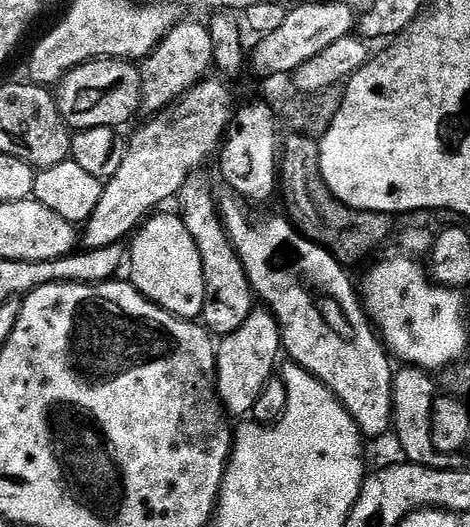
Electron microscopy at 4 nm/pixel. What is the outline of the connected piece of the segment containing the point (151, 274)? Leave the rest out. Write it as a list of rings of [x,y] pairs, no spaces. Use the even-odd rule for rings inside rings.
[[[163,213],[152,214],[130,240],[129,282],[149,301],[178,319],[198,320],[205,305],[205,273],[201,253],[197,253],[197,245],[193,245],[193,237],[189,237],[189,229],[185,229],[178,214],[159,214]]]

